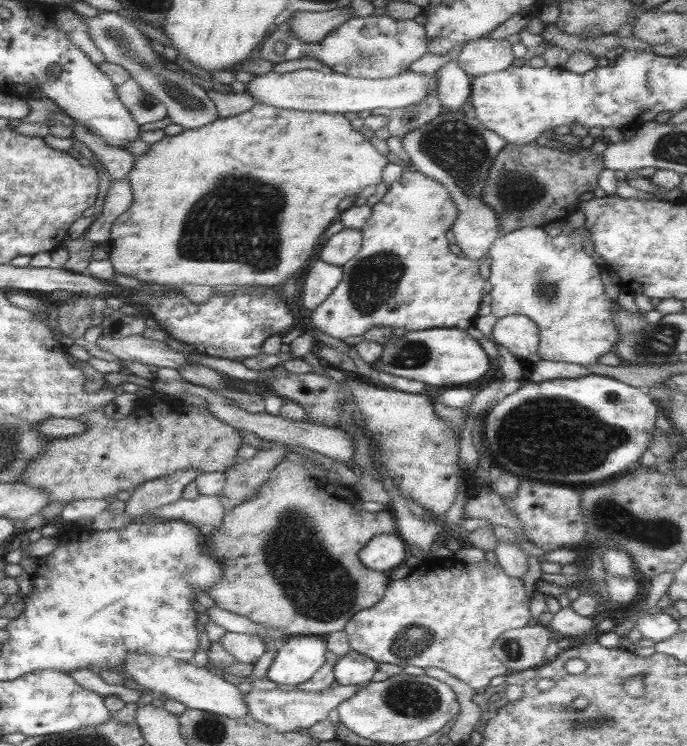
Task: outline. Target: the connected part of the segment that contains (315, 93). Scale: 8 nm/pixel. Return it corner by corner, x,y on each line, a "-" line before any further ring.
276,69
265,74
256,75
250,81
245,82
247,89
243,93
249,93
255,103
275,106
275,108
300,111
317,111
331,114
345,114
345,112
374,112
382,109
403,108
411,106
423,100
432,90
436,91
435,75
414,73
406,70
401,74
396,74
391,78
359,78
336,73
335,71
318,71
301,69
291,72
281,73

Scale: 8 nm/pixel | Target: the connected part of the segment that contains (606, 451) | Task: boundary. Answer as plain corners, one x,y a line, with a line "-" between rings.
589,374
581,376
581,378
573,378
573,380
557,379
549,380
549,382
539,382
539,384
523,384
519,386
515,392
507,394
505,398
501,398
498,402
490,406
483,418
483,434
482,434
482,450
490,457
492,465
509,474
515,474
522,479
539,480
543,484
551,482
555,486
567,486
567,484
581,484
581,482
597,482
607,481
619,475
623,475
627,470
632,469
637,464
639,458
647,450
649,440
653,430
657,415
657,405
647,393
637,390
633,386
627,386
615,379
605,378
603,375

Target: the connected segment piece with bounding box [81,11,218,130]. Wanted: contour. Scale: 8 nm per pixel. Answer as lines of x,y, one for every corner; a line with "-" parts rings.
98,11
93,17
81,16
81,18
87,27
91,42
95,44
104,61
117,64
127,70
129,79
133,79
139,84
141,90
153,95
166,108
167,118
171,123
185,130
195,130
213,122
218,117
214,102
211,102
206,91
189,79
184,79
176,71
163,67
165,60
153,52
151,40
134,25
127,23
121,15

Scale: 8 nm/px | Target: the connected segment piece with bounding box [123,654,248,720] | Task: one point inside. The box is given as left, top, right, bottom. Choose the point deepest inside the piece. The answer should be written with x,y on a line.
196,688

